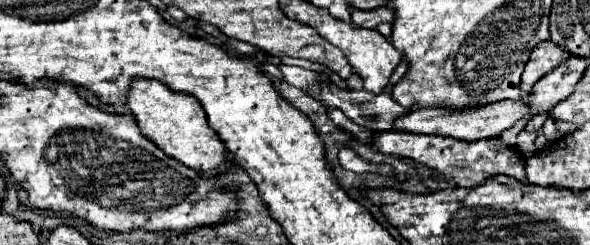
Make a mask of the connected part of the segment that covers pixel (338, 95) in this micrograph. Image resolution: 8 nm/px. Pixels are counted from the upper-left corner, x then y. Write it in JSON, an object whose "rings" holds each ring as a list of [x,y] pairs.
{"rings":[[[321,83],[321,97],[323,97],[327,107],[341,109],[351,121],[355,121],[357,125],[371,129],[371,131],[391,131],[393,121],[411,111],[411,107],[401,107],[389,93],[373,95],[373,93],[367,93],[367,91],[343,91],[337,85],[325,85],[325,83]]]}

